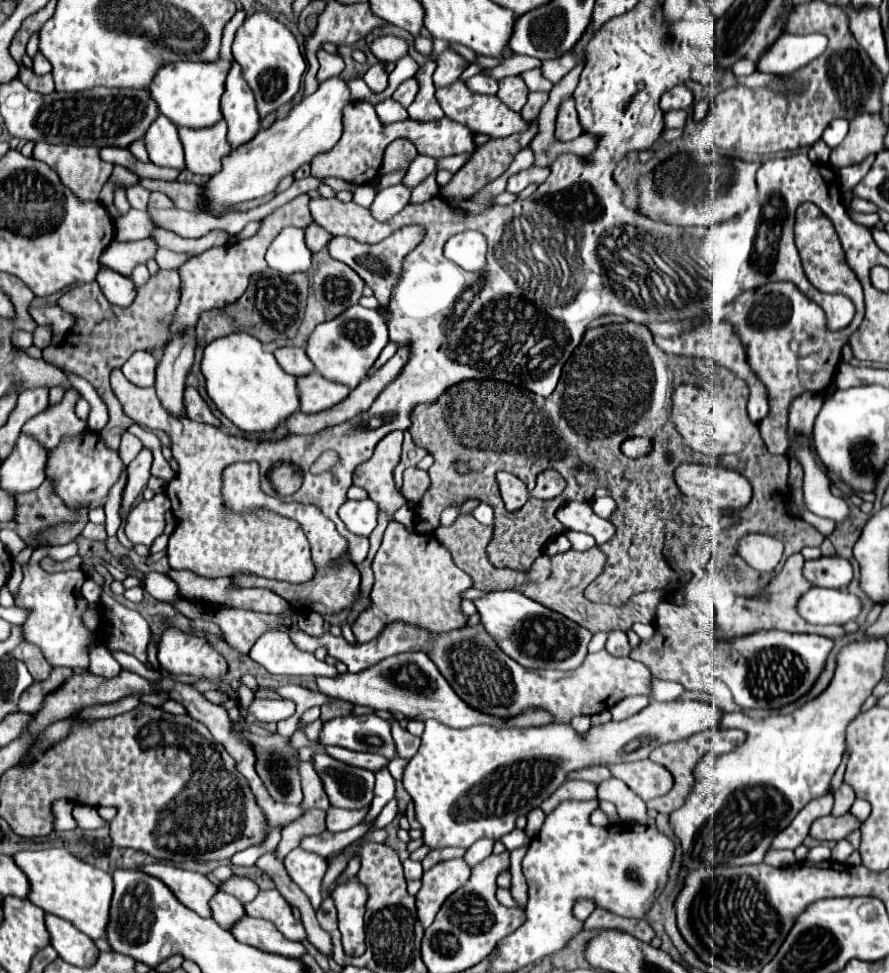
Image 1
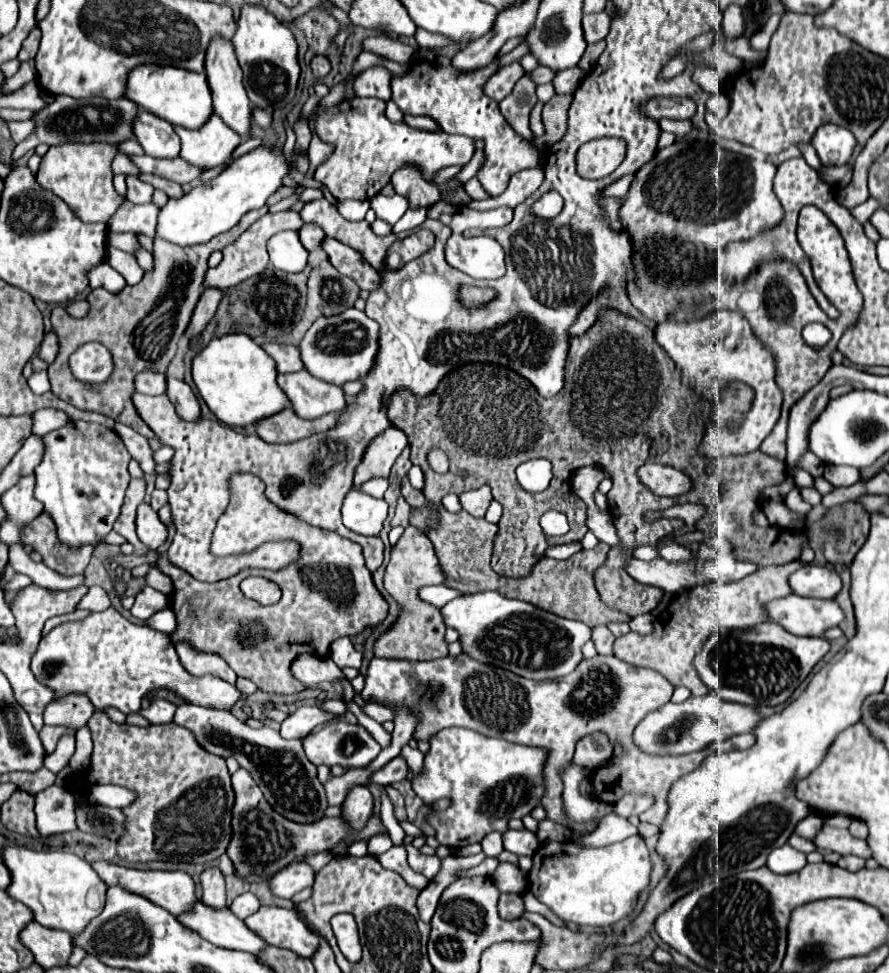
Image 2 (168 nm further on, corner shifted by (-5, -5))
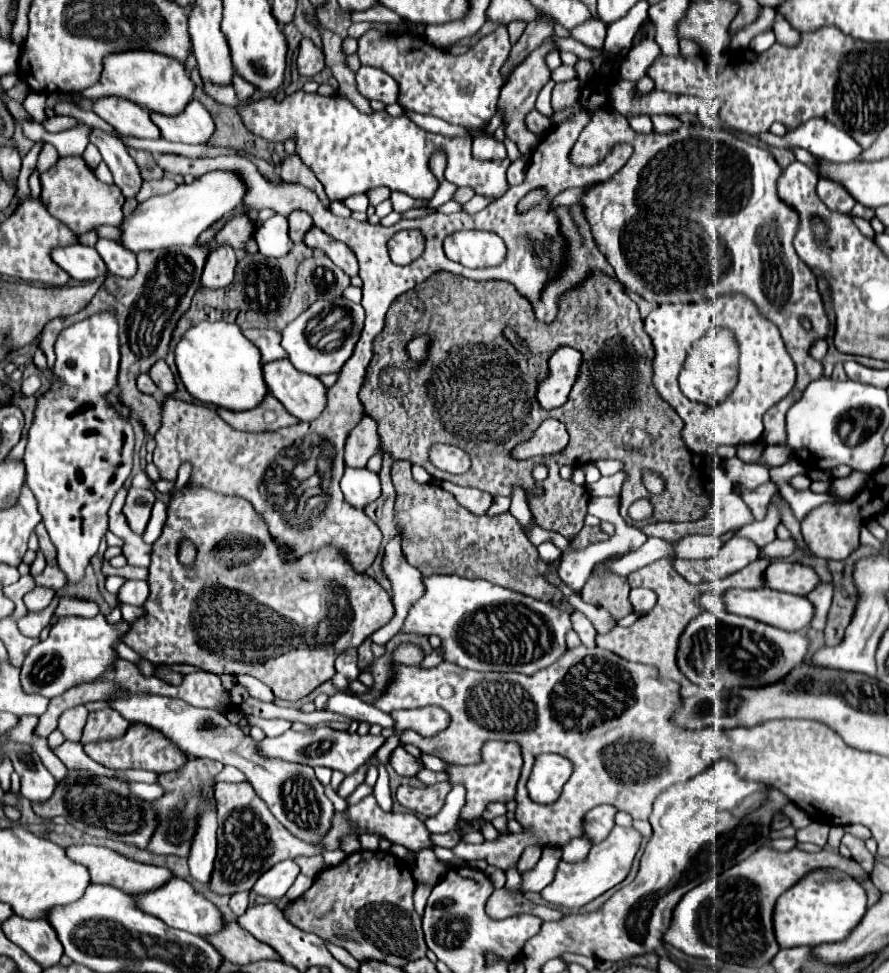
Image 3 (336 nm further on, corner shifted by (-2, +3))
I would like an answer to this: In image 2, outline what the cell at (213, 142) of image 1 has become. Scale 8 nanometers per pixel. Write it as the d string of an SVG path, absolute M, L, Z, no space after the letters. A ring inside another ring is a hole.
M215 114L199 130L175 128L175 132L181 138L181 158L201 170L227 164L233 150L241 144L241 136Z

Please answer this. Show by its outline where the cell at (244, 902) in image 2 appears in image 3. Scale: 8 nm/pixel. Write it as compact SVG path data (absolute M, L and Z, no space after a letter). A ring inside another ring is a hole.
M238 892L230 898L230 908L236 916L242 916L248 908L248 892Z

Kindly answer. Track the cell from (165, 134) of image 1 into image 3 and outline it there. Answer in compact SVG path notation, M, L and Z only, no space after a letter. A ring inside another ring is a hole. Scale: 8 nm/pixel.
M98 98L92 110L106 120L116 132L134 138L160 138L158 128L150 120L150 112L124 98Z

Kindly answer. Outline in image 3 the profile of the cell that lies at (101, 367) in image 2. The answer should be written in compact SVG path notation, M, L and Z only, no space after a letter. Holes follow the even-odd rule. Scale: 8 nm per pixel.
M102 310L58 334L54 344L56 364L52 368L54 380L50 388L36 398L34 420L28 430L28 444L24 454L26 486L38 500L38 512L50 534L52 544L58 550L58 566L66 574L68 586L78 584L84 578L84 570L92 556L98 552L100 540L108 530L108 508L122 488L132 470L134 432L132 424L108 402L106 394L118 386L118 320L114 312Z

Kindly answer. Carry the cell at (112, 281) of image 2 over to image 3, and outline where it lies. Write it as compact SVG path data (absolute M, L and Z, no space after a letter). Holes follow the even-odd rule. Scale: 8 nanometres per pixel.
M70 244L62 248L54 248L50 256L64 272L68 272L70 278L80 282L94 280L106 274L106 264L100 260L100 254L96 252L96 248L90 248L90 246Z

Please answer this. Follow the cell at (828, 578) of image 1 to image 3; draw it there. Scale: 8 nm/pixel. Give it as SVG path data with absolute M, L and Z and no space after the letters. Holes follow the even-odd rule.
M776 560L770 564L770 568L766 568L764 580L766 580L768 588L780 590L780 592L790 592L796 596L808 596L816 588L820 578L806 564Z

